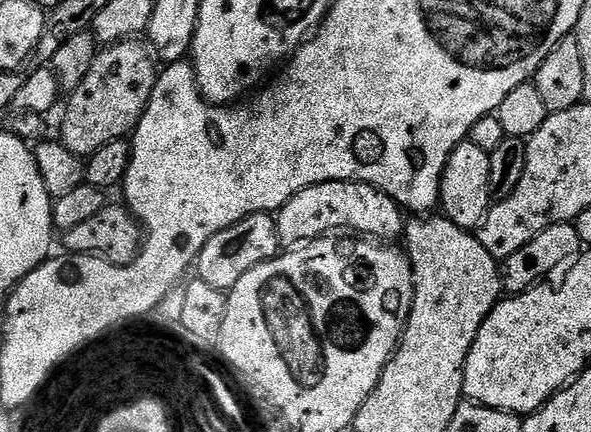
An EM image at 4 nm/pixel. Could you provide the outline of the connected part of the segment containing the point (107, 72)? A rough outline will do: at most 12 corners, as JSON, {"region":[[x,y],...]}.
{"region":[[144,41],[95,56],[59,140],[90,156],[132,135],[158,63]]}

